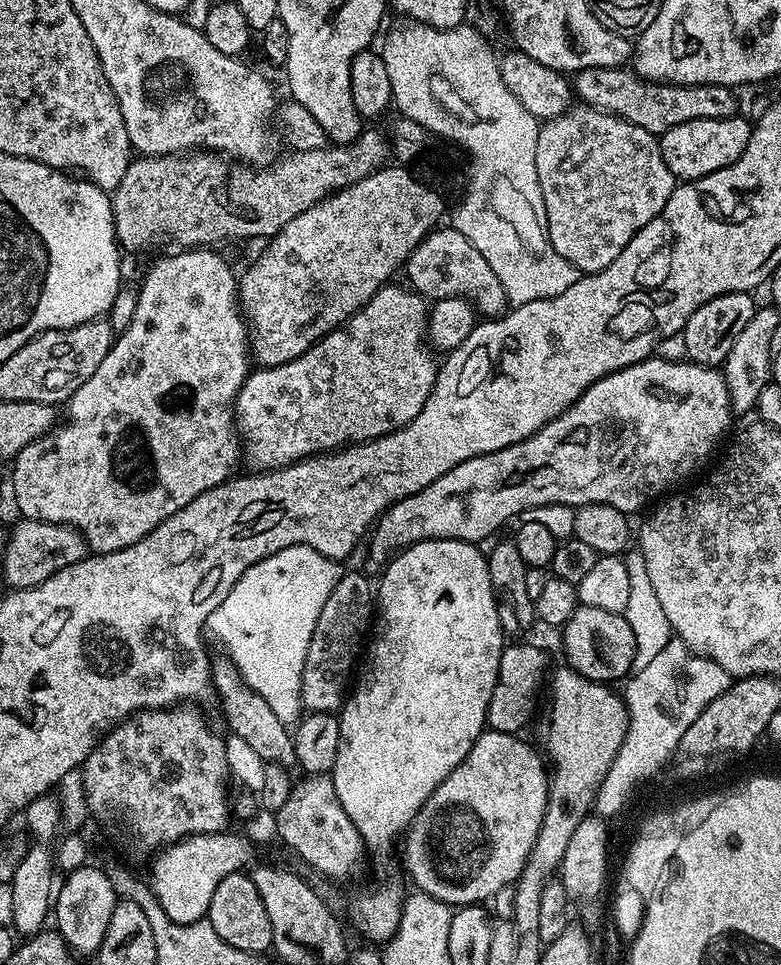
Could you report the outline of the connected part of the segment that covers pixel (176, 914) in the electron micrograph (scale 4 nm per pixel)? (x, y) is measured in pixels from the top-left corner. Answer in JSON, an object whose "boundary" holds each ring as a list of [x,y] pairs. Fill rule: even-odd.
{"boundary":[[[232,831],[188,836],[155,853],[150,885],[163,910],[174,923],[188,924],[205,919],[210,898],[214,898],[214,886],[218,886],[222,878],[247,869],[253,863],[251,842]]]}

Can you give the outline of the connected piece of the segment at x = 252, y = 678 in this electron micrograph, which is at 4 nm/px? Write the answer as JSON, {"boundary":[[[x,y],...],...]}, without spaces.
{"boundary":[[[286,546],[286,550],[278,550],[278,554],[270,554],[262,558],[222,598],[222,602],[210,614],[206,625],[209,637],[213,636],[224,647],[223,655],[231,660],[232,665],[254,694],[262,694],[262,699],[270,705],[270,710],[278,717],[278,722],[292,726],[301,719],[305,711],[302,702],[302,670],[306,662],[306,650],[310,646],[310,634],[314,634],[314,622],[318,622],[318,614],[322,614],[322,606],[326,606],[326,598],[330,598],[330,590],[340,581],[342,568],[337,561],[318,554],[310,546]]]}

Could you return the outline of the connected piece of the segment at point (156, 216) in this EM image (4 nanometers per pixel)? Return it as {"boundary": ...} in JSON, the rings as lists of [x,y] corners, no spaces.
{"boundary":[[[365,127],[359,138],[349,144],[305,152],[292,150],[287,154],[289,156],[281,155],[267,166],[255,170],[247,163],[237,162],[213,150],[193,150],[170,156],[141,155],[133,159],[126,174],[122,174],[122,182],[118,182],[110,194],[116,243],[128,253],[140,252],[159,240],[173,240],[176,246],[187,250],[216,246],[219,240],[248,240],[251,236],[271,238],[282,230],[282,226],[286,226],[286,222],[290,222],[290,218],[298,218],[298,214],[310,210],[332,193],[354,182],[362,182],[362,178],[371,172],[385,167],[390,160],[390,140],[378,129]]]}

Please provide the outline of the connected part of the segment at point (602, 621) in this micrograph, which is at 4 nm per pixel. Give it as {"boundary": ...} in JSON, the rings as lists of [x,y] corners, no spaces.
{"boundary":[[[580,604],[565,622],[562,635],[564,635],[564,656],[567,667],[587,680],[601,682],[623,681],[631,670],[631,663],[635,656],[634,633],[623,614],[610,610],[598,610],[594,606]]]}

